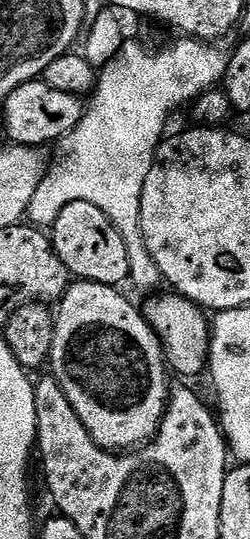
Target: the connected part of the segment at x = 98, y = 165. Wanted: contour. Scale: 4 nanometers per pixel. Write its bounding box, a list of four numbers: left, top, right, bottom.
[27,38,229,294]

